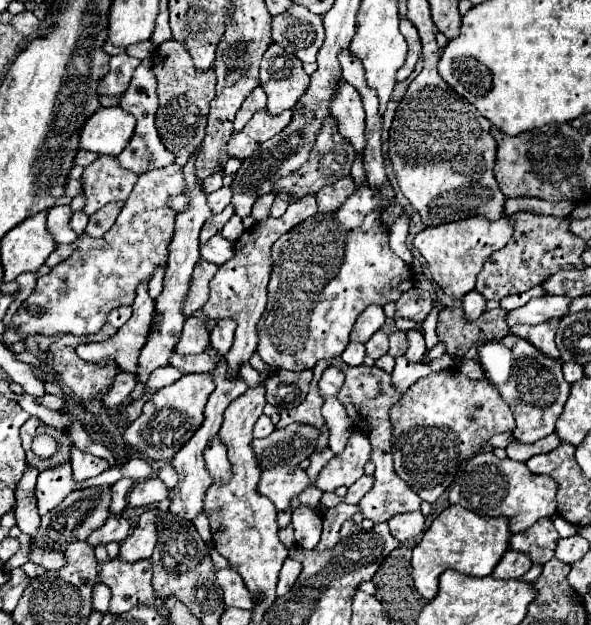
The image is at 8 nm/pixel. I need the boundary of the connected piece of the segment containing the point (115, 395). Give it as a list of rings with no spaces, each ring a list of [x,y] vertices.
[[[118,372],[118,374],[114,376],[114,384],[110,386],[110,390],[108,390],[106,394],[102,394],[100,404],[102,404],[108,412],[114,412],[116,408],[120,408],[120,406],[126,402],[128,394],[132,392],[134,380],[136,380],[134,374],[130,374],[130,372]]]

